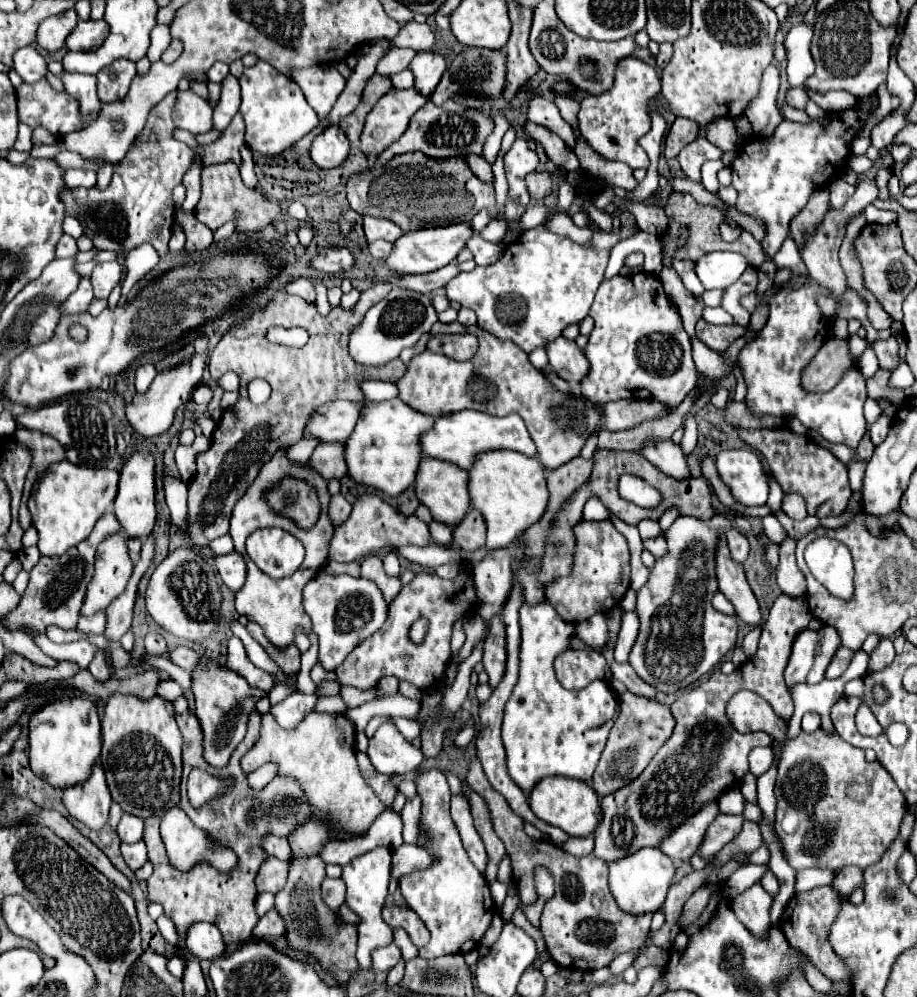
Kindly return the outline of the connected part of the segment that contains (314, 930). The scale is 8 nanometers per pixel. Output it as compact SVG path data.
M297 857L291 861L289 879L285 887L275 895L275 907L283 913L287 921L287 941L293 949L301 949L303 953L319 959L319 963L327 969L333 969L339 981L347 981L349 975L357 969L355 947L357 933L355 925L337 925L335 913L327 909L321 901L321 881L325 879L325 863L317 857Z

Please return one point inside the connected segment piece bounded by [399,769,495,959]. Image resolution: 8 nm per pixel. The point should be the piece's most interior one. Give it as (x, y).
(451, 896)

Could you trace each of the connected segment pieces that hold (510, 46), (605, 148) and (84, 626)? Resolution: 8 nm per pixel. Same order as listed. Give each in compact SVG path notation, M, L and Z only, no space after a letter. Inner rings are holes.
M507 1L507 5L509 5L509 19L513 23L513 29L511 29L511 37L507 43L507 63L509 65L507 65L507 87L503 91L503 97L509 103L521 91L521 87L531 77L537 75L539 65L533 61L529 47L527 47L533 11L519 9L511 1Z
M627 57L619 61L615 71L615 83L601 95L585 95L579 111L579 127L589 145L609 161L623 161L631 169L647 169L649 157L637 139L651 131L651 97L661 89L661 77L655 67L647 65L637 57Z
M95 613L93 617L81 617L77 623L77 631L103 631L103 629L105 629L103 613Z

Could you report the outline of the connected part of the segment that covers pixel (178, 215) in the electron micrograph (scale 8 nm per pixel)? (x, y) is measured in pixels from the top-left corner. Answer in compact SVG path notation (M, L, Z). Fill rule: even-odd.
M177 209L175 211L175 219L183 227L183 231L185 231L185 237L187 237L185 249L189 253L193 253L193 251L205 251L211 245L213 231L209 231L205 225L201 225L199 221L195 221L193 213Z

